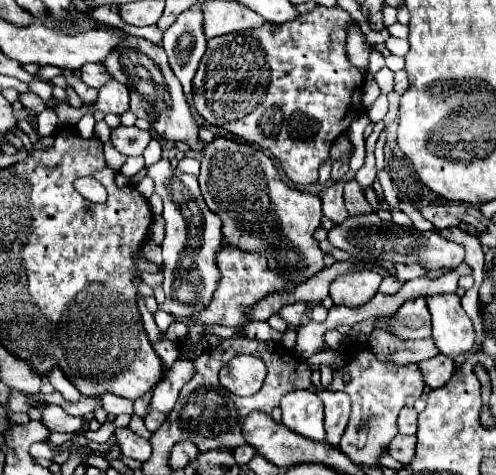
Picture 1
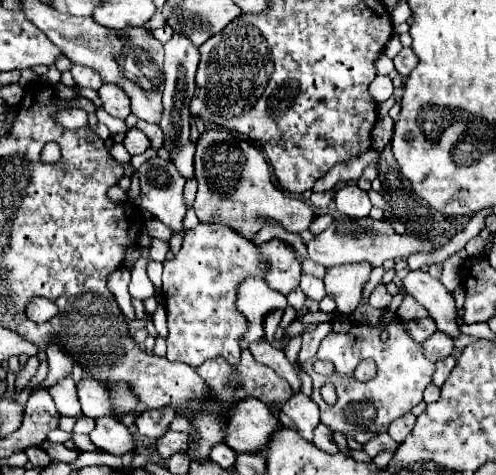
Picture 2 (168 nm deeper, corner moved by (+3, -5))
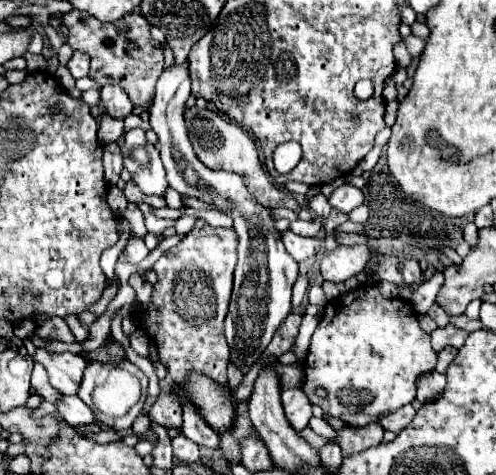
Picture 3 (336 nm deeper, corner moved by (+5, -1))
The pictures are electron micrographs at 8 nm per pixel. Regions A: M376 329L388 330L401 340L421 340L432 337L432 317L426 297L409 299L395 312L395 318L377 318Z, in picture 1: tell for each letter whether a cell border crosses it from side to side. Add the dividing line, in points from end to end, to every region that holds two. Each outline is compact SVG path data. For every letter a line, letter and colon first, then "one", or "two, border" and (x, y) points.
A: one

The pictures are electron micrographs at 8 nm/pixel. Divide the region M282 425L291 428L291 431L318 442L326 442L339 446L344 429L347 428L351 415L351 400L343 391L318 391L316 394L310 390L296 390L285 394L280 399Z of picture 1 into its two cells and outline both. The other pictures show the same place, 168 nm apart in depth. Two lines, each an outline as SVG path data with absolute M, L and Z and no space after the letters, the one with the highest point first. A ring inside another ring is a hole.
M296 390L280 399L282 425L291 431L318 442L326 442L324 404L318 394L310 390Z
M318 391L317 394L324 404L326 443L339 446L351 415L351 400L343 391Z

